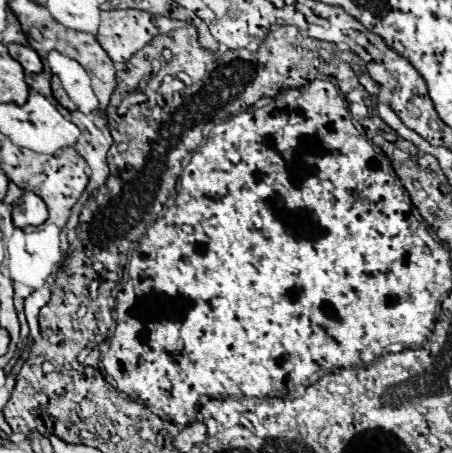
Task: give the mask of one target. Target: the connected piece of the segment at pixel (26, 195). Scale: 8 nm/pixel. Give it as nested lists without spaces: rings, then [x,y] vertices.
[[[23,192],[21,200],[13,206],[13,224],[17,228],[25,226],[37,226],[47,220],[47,208],[45,202],[33,194],[33,192]]]

